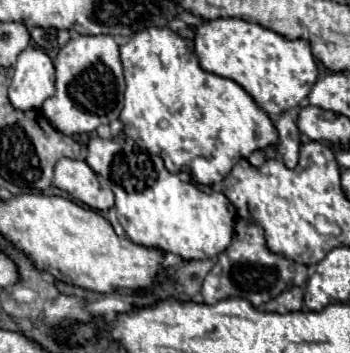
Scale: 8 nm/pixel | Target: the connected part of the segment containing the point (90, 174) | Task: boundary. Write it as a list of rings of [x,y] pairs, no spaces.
[[[60,159],[54,169],[54,185],[94,211],[108,211],[114,205],[114,193],[100,177],[78,159]]]

